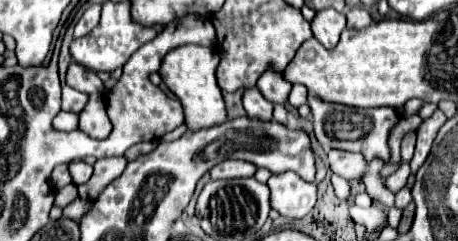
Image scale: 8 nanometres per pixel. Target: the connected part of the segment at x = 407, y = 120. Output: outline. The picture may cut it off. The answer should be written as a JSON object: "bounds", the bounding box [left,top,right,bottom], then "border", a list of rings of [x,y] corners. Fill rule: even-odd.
{"bounds":[389,116,419,164],"border":[[[401,116],[399,124],[393,128],[391,132],[391,138],[389,138],[389,146],[391,146],[391,164],[397,164],[399,162],[399,144],[401,144],[401,138],[403,134],[407,134],[409,130],[415,130],[419,126],[419,116]]]}

